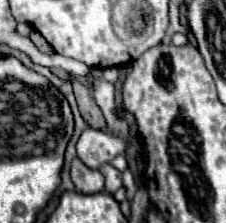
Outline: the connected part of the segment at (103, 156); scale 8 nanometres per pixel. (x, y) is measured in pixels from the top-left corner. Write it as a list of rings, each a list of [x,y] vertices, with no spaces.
[[[86,127],[76,143],[78,157],[92,169],[98,169],[102,163],[108,163],[118,153],[126,151],[126,145],[122,139],[116,139],[108,135],[106,131]]]

